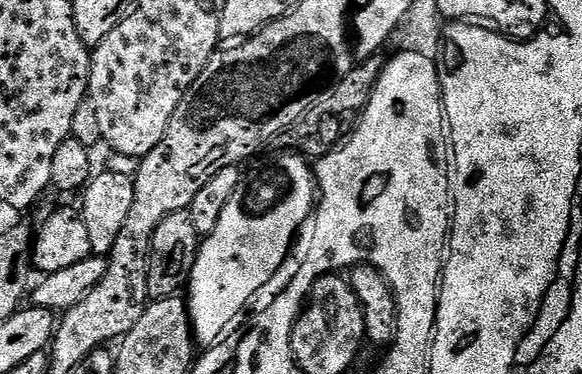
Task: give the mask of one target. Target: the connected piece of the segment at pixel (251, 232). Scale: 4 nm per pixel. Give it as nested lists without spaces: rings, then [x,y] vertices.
[[[297,184],[297,188],[289,188],[285,204],[281,204],[281,208],[273,212],[273,216],[265,216],[265,220],[249,220],[244,199],[235,198],[227,202],[223,215],[219,217],[219,226],[215,226],[212,234],[202,239],[201,248],[197,251],[197,261],[187,285],[189,321],[193,323],[193,339],[198,345],[212,346],[230,331],[229,326],[237,316],[240,317],[244,313],[249,296],[256,292],[265,280],[268,280],[269,274],[280,263],[293,228],[301,223],[306,209],[313,206],[314,204],[309,200],[309,188],[305,188],[305,184]]]

